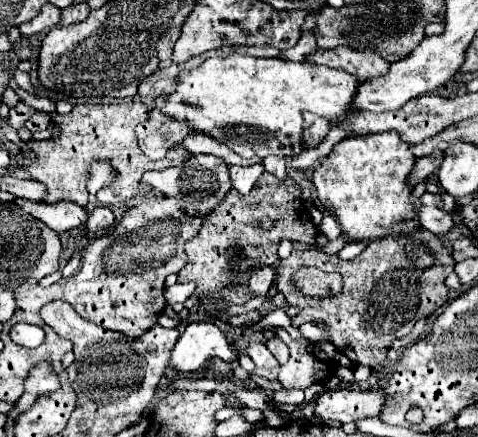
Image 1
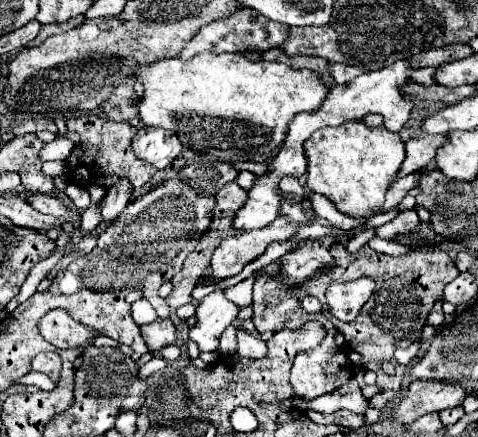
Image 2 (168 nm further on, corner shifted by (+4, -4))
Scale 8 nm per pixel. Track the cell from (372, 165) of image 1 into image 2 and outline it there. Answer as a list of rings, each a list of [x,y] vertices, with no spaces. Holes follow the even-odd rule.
[[[361,120],[335,128],[321,128],[309,136],[303,146],[309,190],[327,196],[335,202],[339,212],[363,218],[371,218],[375,210],[383,206],[385,192],[405,160],[405,144],[399,134],[389,132],[385,126],[371,128]]]

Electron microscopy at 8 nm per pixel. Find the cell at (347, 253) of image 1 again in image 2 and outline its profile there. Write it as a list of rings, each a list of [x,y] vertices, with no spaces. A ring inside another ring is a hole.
[[[377,236],[371,238],[367,244],[377,252],[386,253],[393,256],[404,255],[412,250],[410,247],[402,245],[398,242],[392,240],[388,241]]]

